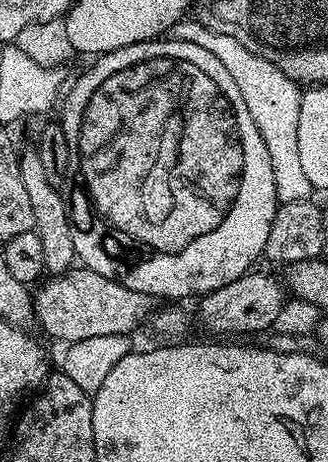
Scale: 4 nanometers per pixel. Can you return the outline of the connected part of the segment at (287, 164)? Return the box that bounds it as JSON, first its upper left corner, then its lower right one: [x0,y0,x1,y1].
[169,19,312,203]

